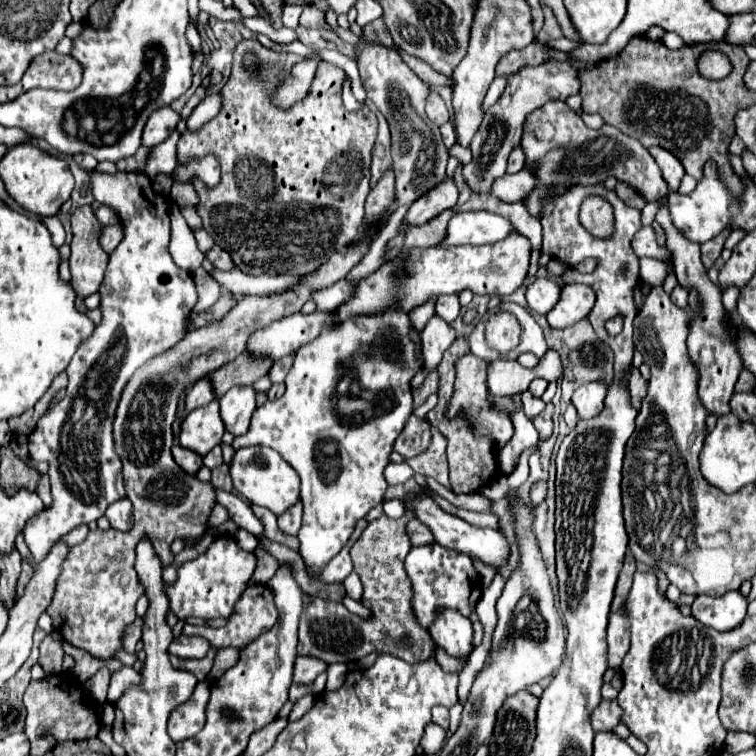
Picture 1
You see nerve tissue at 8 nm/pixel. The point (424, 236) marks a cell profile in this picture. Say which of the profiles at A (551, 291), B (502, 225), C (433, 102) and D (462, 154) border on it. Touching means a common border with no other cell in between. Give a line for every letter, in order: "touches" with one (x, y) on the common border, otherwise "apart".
A: apart
B: touches (445, 230)
C: apart
D: apart

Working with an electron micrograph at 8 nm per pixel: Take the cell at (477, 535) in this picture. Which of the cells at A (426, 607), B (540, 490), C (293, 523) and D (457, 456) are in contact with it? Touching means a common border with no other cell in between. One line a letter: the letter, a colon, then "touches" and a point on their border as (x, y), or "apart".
A: touches (454, 550)
B: apart
C: apart
D: apart

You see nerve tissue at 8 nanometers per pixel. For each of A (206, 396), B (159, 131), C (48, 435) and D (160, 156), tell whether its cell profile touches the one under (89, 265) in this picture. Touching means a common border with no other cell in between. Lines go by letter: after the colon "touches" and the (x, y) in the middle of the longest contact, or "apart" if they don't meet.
A: apart
B: apart
C: touches (104, 272)
D: apart

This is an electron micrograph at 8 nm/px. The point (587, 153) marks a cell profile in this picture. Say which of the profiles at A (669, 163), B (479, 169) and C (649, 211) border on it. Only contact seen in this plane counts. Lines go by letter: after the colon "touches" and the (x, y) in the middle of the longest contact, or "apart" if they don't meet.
A: touches (659, 169)
B: touches (535, 110)
C: touches (657, 198)

